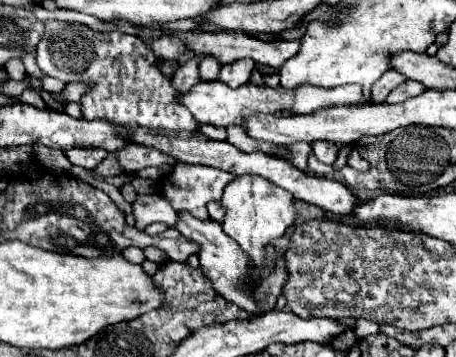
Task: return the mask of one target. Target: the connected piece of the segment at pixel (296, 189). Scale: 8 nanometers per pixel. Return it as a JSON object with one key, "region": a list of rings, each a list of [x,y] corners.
{"region":[[[122,127],[122,135],[124,139],[132,139],[132,143],[138,145],[146,145],[146,147],[154,147],[182,163],[192,163],[192,165],[206,165],[206,167],[216,167],[222,171],[228,171],[232,175],[262,175],[268,181],[272,181],[274,185],[290,191],[296,199],[306,201],[310,205],[318,205],[322,207],[326,213],[334,213],[334,215],[346,215],[346,211],[350,211],[350,207],[354,207],[356,197],[352,195],[352,191],[348,187],[344,187],[342,183],[334,181],[334,179],[326,179],[326,177],[316,177],[310,173],[304,173],[300,169],[296,169],[292,163],[286,163],[284,159],[266,155],[266,153],[242,153],[238,151],[234,145],[226,143],[226,141],[216,141],[206,137],[200,129],[196,131],[154,131],[148,127]]]}

